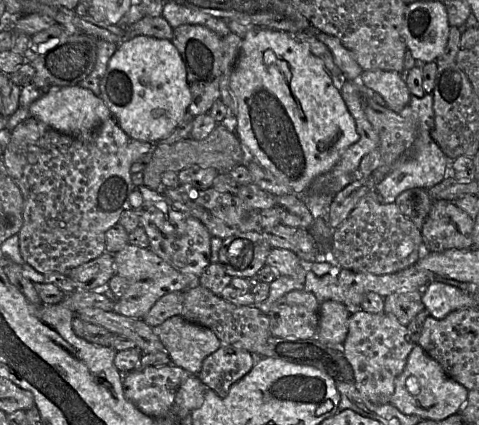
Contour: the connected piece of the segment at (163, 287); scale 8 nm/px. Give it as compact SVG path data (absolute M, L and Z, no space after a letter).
M127 244L113 256L115 274L124 277L128 281L128 288L122 297L114 303L113 312L126 317L143 319L151 307L163 295L174 291L184 292L193 283L197 283L196 277L180 273L149 248Z

